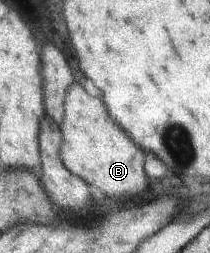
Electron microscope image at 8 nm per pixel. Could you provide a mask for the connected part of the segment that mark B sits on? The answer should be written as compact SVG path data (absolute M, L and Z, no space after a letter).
M74 83L66 96L65 118L62 122L62 149L61 157L65 167L73 175L85 180L86 183L94 185L100 194L104 194L112 199L134 199L148 187L148 179L144 173L144 155L137 143L124 131L114 119L110 119L109 111L98 97L90 97L78 83Z

